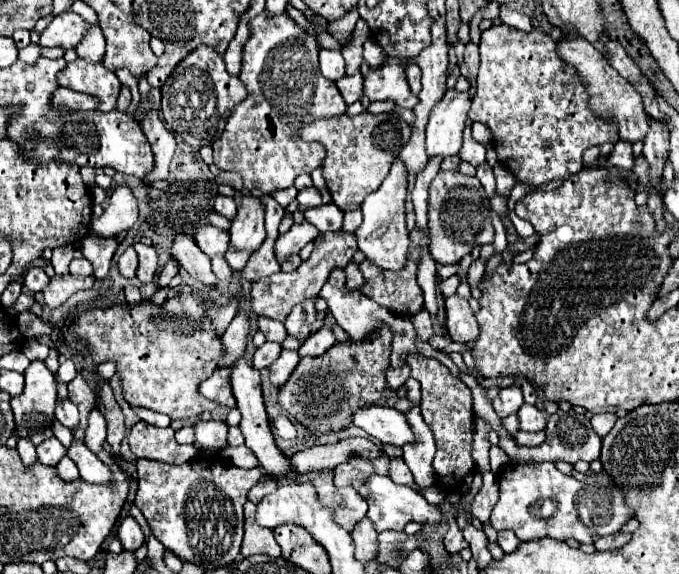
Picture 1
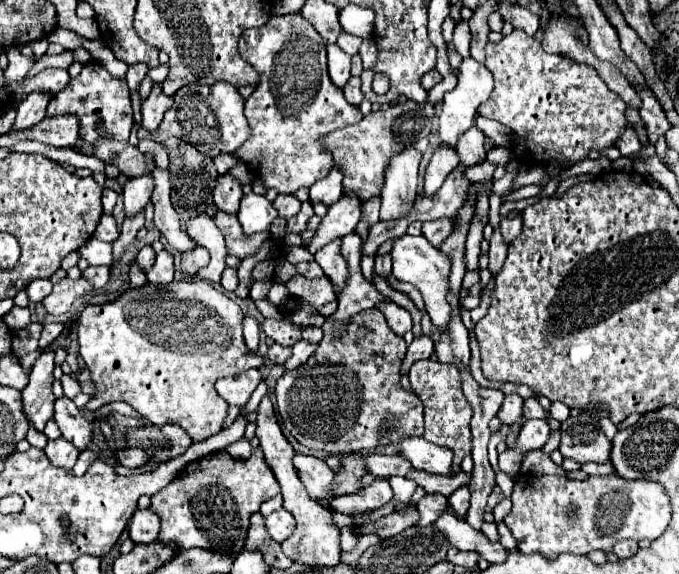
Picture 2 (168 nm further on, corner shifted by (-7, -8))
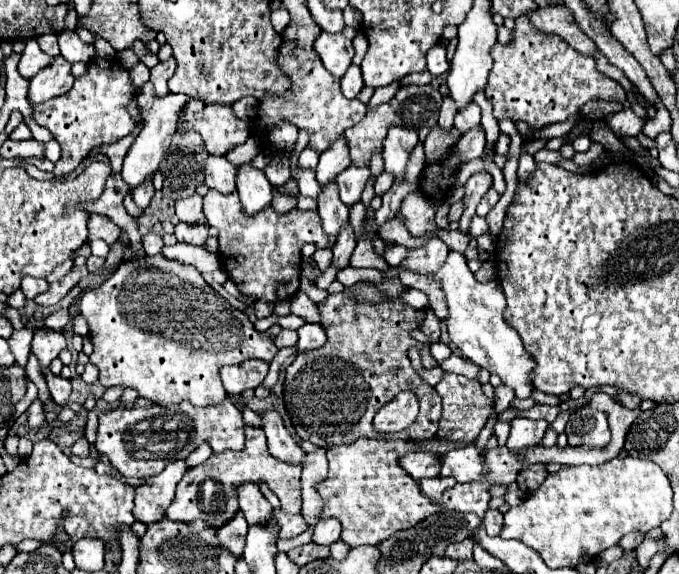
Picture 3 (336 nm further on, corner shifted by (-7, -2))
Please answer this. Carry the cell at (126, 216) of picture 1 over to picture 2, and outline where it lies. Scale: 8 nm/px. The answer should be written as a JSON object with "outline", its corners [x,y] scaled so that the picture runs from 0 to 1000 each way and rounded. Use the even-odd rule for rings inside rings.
{"outline":[[[208,305],[199,312],[187,312],[181,326],[181,368],[184,378],[199,378],[211,368],[211,361],[222,347],[222,305]]]}

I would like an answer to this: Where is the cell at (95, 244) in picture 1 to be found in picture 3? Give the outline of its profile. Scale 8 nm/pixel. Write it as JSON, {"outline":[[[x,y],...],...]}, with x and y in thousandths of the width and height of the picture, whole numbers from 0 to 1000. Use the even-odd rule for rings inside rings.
{"outline":[[[216,308],[205,326],[199,326],[199,329],[193,333],[193,343],[196,343],[196,350],[202,354],[202,361],[216,364],[225,336],[228,336],[228,329],[225,329],[225,308]]]}

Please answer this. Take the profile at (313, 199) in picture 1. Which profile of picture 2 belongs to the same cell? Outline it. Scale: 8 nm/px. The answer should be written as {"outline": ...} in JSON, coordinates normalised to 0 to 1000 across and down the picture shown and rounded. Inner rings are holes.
{"outline":[[[490,291],[482,308],[470,312],[467,319],[461,319],[461,326],[455,329],[458,333],[455,350],[458,354],[476,354],[479,361],[496,354],[502,347],[502,340],[505,340],[505,333],[502,333],[502,312],[505,312],[502,298],[496,291]]]}

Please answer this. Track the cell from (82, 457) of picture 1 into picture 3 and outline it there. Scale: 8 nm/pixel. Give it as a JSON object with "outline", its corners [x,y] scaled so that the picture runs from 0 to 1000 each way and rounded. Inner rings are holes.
{"outline":[[[72,639],[63,643],[63,653],[66,653],[66,660],[69,660],[69,671],[72,671],[72,681],[75,681],[78,699],[81,699],[87,709],[99,706],[102,688],[105,688],[105,664],[99,664],[99,660],[93,660],[93,657],[87,657],[87,653],[78,653]]]}

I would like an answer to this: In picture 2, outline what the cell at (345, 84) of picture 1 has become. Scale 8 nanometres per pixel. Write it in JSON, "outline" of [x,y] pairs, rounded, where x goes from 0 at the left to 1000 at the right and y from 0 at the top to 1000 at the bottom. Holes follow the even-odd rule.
{"outline":[[[517,134],[517,138],[511,141],[511,148],[505,152],[505,162],[508,162],[508,172],[511,172],[517,183],[529,186],[529,183],[532,183],[532,176],[535,176],[535,162],[532,162],[532,138],[529,138],[529,134]]]}

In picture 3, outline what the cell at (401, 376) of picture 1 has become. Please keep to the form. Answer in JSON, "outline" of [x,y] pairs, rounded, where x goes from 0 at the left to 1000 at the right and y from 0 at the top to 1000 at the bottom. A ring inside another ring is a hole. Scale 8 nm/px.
{"outline":[[[629,538],[626,542],[626,559],[620,566],[620,577],[626,584],[632,584],[635,591],[647,591],[647,580],[649,580],[649,559],[644,556],[644,549],[638,545],[638,538]]]}

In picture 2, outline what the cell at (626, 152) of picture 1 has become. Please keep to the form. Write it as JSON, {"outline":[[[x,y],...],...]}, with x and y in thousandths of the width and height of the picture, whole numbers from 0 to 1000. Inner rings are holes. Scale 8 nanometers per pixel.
{"outline":[[[929,218],[923,221],[923,235],[918,235],[918,242],[912,242],[912,249],[906,249],[906,256],[915,263],[918,274],[929,274],[944,263],[944,249],[941,249],[938,232],[932,228]]]}

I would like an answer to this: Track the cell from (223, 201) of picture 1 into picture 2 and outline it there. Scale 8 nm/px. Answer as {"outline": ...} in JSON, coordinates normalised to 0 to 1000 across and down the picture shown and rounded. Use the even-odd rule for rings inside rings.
{"outline":[[[325,305],[320,312],[317,333],[314,333],[314,350],[323,368],[331,371],[349,371],[352,368],[352,350],[358,343],[355,322],[340,308],[340,305]]]}

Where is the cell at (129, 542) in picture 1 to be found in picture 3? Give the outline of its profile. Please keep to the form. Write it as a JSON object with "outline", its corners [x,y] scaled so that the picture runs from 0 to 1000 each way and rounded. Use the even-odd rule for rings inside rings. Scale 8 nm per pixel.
{"outline":[[[255,803],[240,824],[214,834],[211,845],[199,852],[199,904],[211,908],[214,915],[234,908],[252,880],[261,838],[270,831],[272,821],[272,803]]]}

